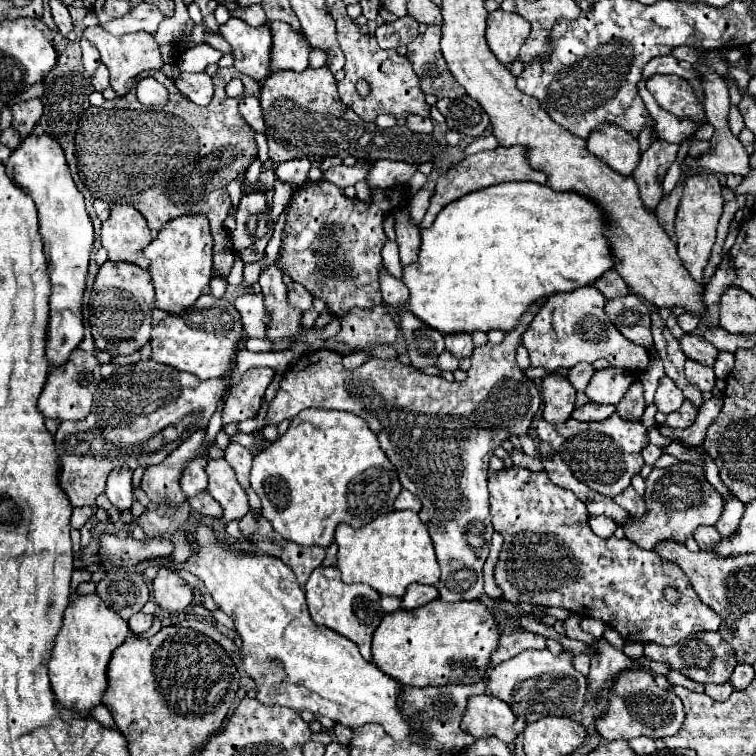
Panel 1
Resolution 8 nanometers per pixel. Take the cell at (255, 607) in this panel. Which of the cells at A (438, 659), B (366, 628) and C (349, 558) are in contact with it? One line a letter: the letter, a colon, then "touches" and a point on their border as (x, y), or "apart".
A: touches (386, 674)
B: touches (332, 629)
C: apart

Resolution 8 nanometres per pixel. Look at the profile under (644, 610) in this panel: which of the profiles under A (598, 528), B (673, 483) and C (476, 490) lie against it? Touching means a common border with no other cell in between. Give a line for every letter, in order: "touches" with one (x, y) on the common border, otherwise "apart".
A: touches (597, 534)
B: touches (636, 544)
C: touches (488, 503)

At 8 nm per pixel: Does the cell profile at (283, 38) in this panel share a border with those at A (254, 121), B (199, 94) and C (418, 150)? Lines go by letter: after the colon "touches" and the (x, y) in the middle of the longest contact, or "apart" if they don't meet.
A: apart
B: apart
C: touches (289, 70)

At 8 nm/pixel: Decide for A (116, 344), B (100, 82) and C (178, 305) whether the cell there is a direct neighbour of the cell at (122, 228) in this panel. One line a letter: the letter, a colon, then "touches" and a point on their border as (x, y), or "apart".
A: touches (128, 262)
B: apart
C: touches (144, 249)

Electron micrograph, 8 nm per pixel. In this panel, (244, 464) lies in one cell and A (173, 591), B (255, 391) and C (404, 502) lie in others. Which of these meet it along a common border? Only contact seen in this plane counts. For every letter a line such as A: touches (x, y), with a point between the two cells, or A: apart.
A: apart
B: apart
C: apart

